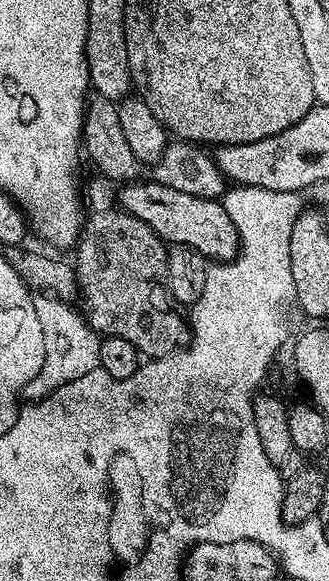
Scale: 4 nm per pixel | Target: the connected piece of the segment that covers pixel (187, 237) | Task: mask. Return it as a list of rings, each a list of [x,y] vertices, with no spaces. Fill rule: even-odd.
[[[152,179],[140,181],[122,188],[125,190],[121,193],[120,208],[135,215],[135,219],[143,219],[143,223],[160,235],[162,241],[191,247],[213,263],[231,261],[237,256],[241,240],[235,231],[235,223],[231,223],[231,215],[227,215],[220,200],[187,195],[187,191],[175,191],[175,187],[161,185]]]

